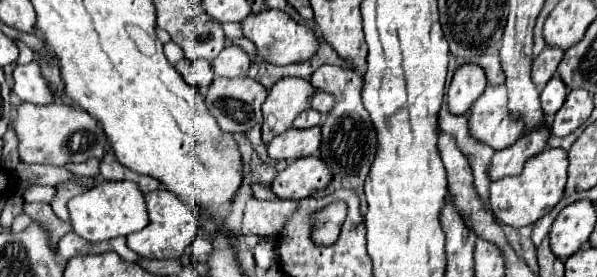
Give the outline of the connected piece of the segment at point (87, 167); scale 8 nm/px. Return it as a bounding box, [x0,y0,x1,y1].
[66,158,100,176]

